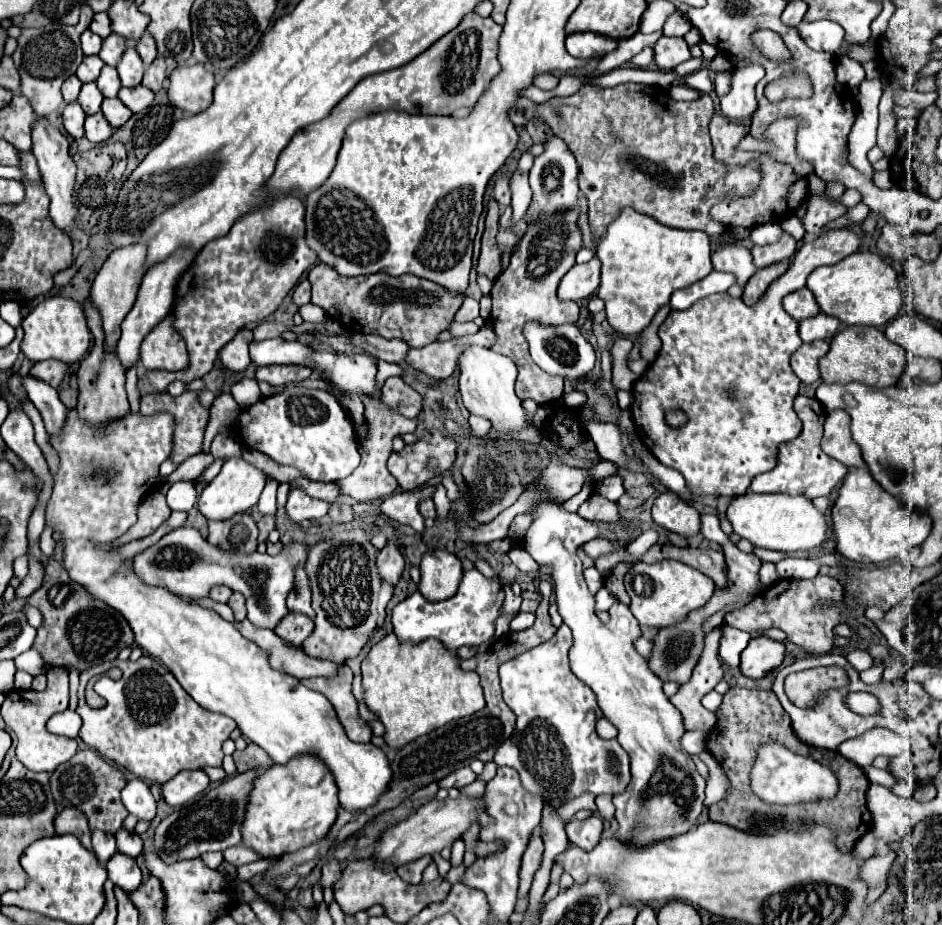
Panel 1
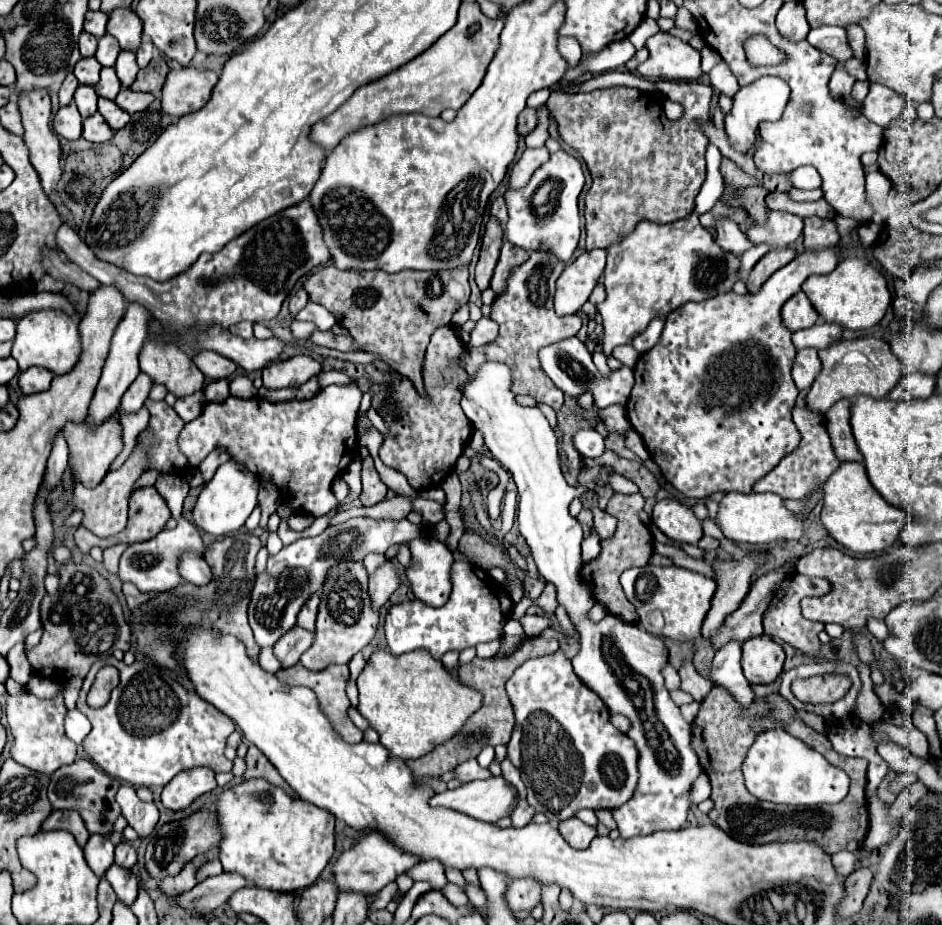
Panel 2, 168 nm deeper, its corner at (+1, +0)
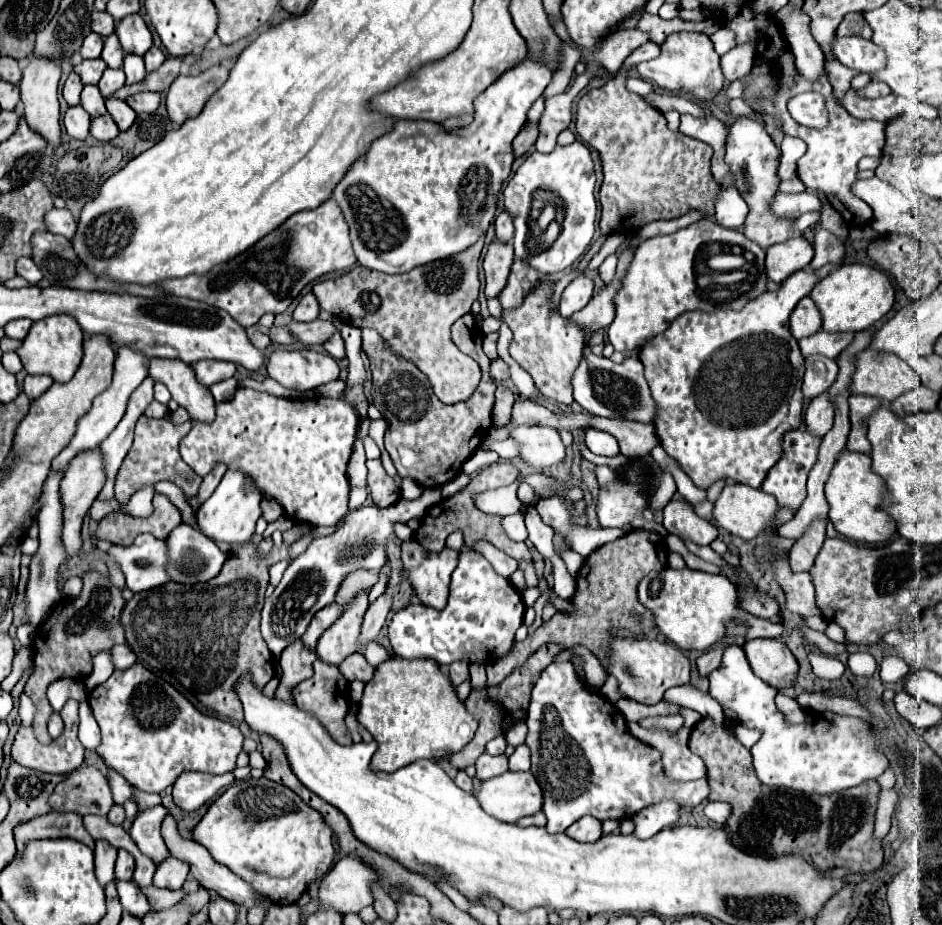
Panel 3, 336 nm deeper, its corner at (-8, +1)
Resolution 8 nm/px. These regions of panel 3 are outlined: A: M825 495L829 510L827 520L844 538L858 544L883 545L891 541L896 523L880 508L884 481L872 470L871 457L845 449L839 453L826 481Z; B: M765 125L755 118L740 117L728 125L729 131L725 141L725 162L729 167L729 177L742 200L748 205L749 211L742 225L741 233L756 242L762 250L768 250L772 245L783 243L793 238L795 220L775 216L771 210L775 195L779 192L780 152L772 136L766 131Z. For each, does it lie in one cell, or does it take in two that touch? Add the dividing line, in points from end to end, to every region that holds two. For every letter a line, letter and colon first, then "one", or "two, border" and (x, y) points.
A: one
B: one

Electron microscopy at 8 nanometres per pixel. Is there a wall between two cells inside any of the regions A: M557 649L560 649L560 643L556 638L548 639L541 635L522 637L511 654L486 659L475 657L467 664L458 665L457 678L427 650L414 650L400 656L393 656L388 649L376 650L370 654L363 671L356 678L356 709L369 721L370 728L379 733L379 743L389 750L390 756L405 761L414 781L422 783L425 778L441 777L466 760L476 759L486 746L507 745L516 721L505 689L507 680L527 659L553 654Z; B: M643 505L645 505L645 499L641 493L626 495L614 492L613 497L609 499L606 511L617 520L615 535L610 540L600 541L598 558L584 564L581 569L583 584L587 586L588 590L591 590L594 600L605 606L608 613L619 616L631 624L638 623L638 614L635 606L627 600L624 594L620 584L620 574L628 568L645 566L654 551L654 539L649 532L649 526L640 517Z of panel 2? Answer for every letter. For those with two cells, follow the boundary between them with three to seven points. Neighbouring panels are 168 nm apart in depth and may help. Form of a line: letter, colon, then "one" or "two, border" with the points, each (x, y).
A: two, border (459, 677), (481, 694), (480, 706), (450, 738), (419, 757), (403, 760)
B: one

